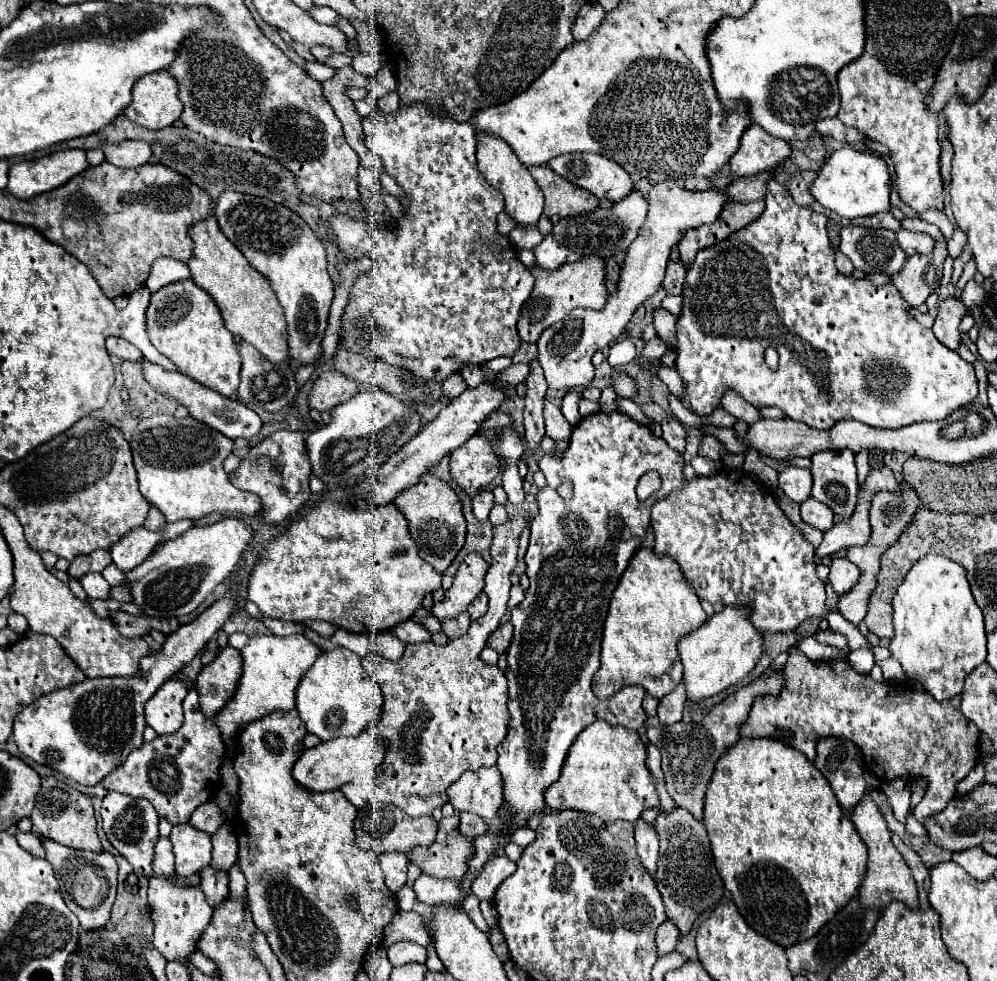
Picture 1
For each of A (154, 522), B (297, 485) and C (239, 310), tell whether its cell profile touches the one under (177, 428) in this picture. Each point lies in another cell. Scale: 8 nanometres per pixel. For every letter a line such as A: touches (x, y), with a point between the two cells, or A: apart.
A: touches (160, 512)
B: touches (245, 491)
C: apart

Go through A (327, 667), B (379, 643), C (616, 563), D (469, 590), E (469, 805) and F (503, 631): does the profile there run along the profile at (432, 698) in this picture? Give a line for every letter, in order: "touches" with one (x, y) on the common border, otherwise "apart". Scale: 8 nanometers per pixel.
A: touches (378, 687)
B: touches (390, 659)
C: touches (507, 717)
D: touches (485, 576)
E: touches (462, 774)
F: touches (491, 633)

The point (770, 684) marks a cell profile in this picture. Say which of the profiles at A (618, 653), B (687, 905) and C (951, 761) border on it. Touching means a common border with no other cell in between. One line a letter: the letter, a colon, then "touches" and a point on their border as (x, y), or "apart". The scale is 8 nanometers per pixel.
A: apart
B: touches (689, 811)
C: touches (762, 696)

